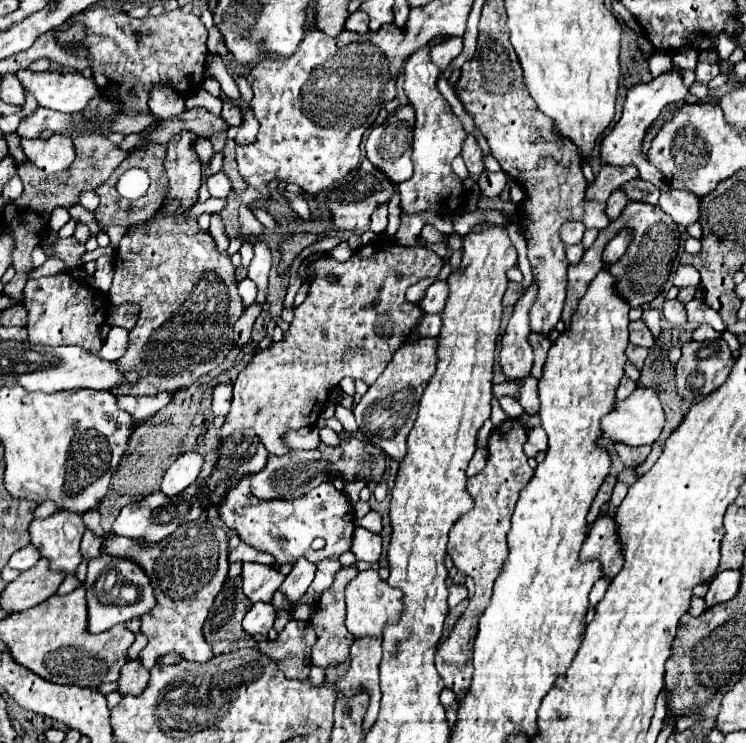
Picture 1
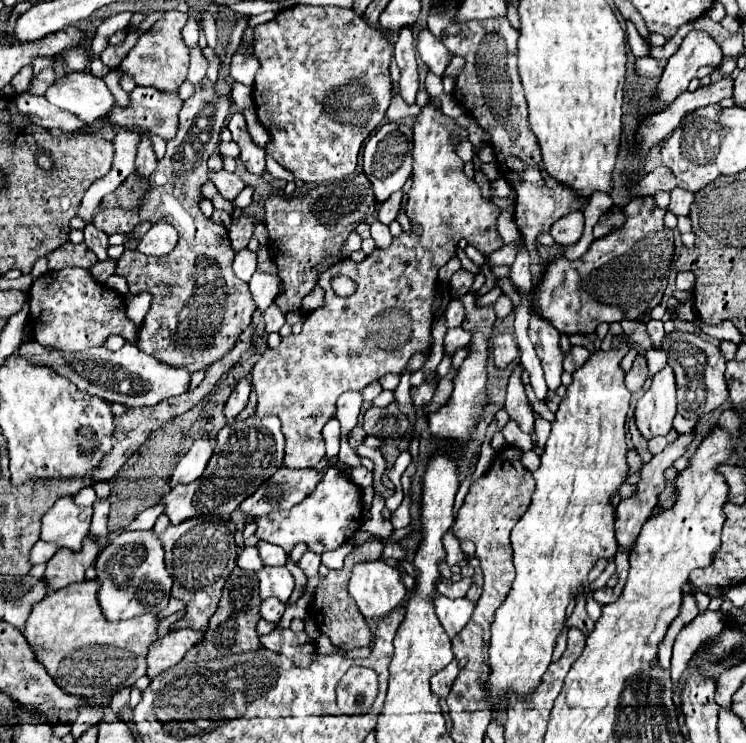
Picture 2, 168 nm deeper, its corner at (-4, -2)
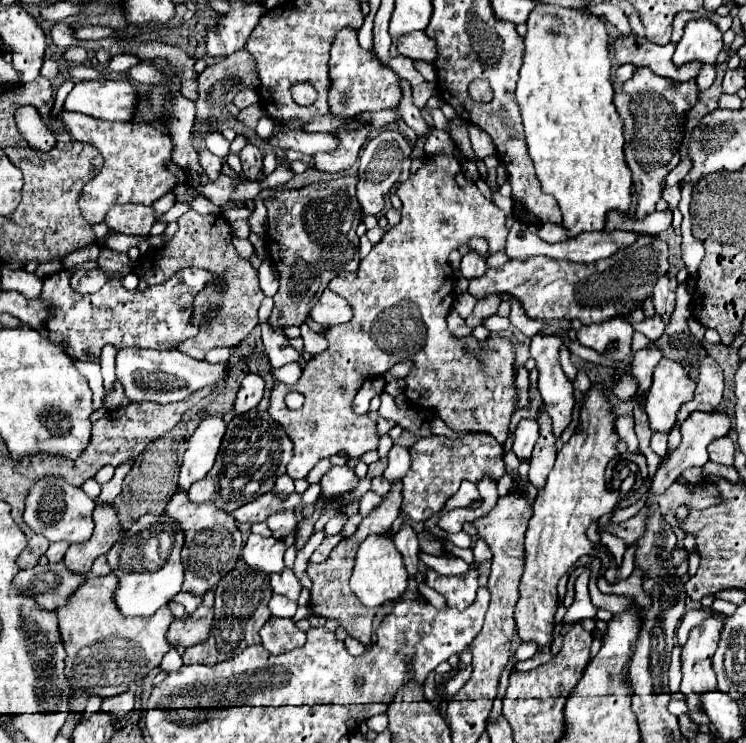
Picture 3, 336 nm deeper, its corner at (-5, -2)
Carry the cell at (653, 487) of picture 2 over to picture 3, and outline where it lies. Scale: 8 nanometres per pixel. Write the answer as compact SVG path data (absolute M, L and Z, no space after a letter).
M692 412L688 416L688 420L682 422L680 426L680 432L682 432L682 442L676 450L670 450L668 452L668 458L662 460L660 468L656 470L654 474L654 480L652 480L652 486L648 490L650 496L658 496L662 494L666 488L670 488L676 478L686 470L686 468L692 468L692 466L704 466L708 462L708 452L706 452L706 446L718 438L718 436L726 436L726 432L730 430L730 418L722 412Z

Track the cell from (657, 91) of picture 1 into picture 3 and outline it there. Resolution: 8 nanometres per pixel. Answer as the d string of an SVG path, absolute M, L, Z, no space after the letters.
M700 18L686 24L684 36L676 44L672 60L678 68L688 62L702 62L714 66L722 48L722 32L708 18Z

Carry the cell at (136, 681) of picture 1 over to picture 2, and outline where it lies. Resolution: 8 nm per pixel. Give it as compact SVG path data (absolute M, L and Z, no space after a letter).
M181 628L177 632L169 632L167 636L155 640L149 646L149 672L147 676L155 678L157 674L173 668L183 656L185 652L199 644L203 640L201 632L195 632L191 628Z

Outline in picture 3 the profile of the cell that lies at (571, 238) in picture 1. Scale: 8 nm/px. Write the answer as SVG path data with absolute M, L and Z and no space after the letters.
M542 224L538 236L546 242L560 242L566 240L566 228L562 228L562 224Z

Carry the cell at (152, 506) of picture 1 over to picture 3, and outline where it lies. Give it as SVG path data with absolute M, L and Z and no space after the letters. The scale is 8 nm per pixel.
M250 410L246 414L232 416L226 424L226 434L214 468L206 474L206 478L190 486L188 498L194 504L214 502L218 504L218 508L230 514L242 504L270 492L274 488L274 480L286 472L290 458L292 442L268 412Z

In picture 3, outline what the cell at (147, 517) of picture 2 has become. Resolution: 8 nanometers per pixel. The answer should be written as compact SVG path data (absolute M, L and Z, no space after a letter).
M208 416L200 422L188 440L188 450L178 474L178 492L186 492L196 480L202 480L212 468L224 436L224 418Z

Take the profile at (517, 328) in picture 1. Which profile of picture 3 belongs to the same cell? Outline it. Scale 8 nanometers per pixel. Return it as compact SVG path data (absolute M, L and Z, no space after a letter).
M530 418L520 420L516 430L514 430L514 446L512 446L514 454L520 460L530 458L536 440L538 440L538 424L536 424L536 420L530 420Z

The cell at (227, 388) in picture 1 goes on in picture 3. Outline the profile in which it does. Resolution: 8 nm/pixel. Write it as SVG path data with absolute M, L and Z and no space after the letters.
M248 372L238 390L238 396L234 402L234 414L244 414L244 412L256 408L256 404L262 400L262 392L264 392L264 380L260 376Z

